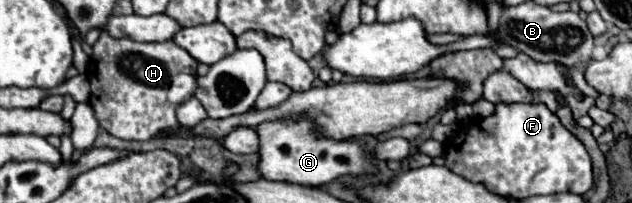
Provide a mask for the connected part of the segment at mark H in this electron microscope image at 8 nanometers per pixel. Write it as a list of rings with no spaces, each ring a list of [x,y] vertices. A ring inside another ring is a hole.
[[[103,29],[101,35],[99,35],[99,41],[93,45],[93,55],[91,55],[87,79],[89,79],[89,83],[91,83],[91,99],[89,99],[89,103],[91,103],[93,111],[95,111],[95,117],[97,117],[99,125],[101,125],[107,133],[111,133],[113,137],[119,137],[119,139],[139,139],[139,141],[141,141],[141,139],[155,139],[155,137],[161,135],[161,133],[173,133],[173,131],[179,129],[179,121],[177,121],[175,111],[177,111],[179,103],[183,103],[187,97],[193,95],[191,89],[195,89],[195,85],[197,85],[197,61],[195,61],[185,49],[181,49],[179,45],[175,45],[173,41],[165,41],[165,43],[137,43],[137,41],[131,41],[131,39],[115,39],[115,37],[111,37],[111,35]]]

